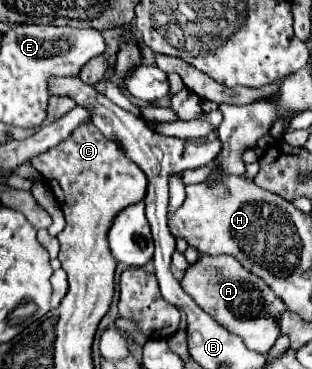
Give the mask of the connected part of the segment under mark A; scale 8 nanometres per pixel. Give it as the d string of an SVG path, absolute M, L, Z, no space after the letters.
M199 255L197 263L185 269L181 279L183 289L209 311L223 327L237 333L245 345L257 353L267 353L281 335L277 319L287 309L285 303L271 291L271 287L251 271L247 271L231 255Z

